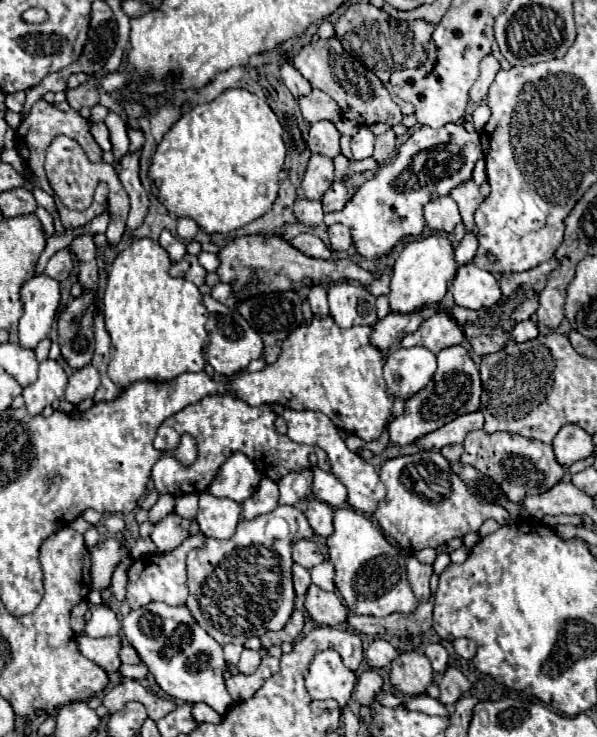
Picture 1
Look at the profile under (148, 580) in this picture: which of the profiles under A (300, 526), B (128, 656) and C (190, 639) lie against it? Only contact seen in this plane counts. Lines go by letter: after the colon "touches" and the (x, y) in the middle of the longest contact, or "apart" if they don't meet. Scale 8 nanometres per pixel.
A: touches (186, 567)
B: apart
C: touches (159, 601)

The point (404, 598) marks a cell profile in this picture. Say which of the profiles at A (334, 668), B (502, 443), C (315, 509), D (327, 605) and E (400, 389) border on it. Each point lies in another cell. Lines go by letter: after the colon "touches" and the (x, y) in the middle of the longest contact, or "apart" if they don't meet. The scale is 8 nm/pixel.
A: apart
B: apart
C: touches (332, 524)
D: touches (343, 601)
E: apart

